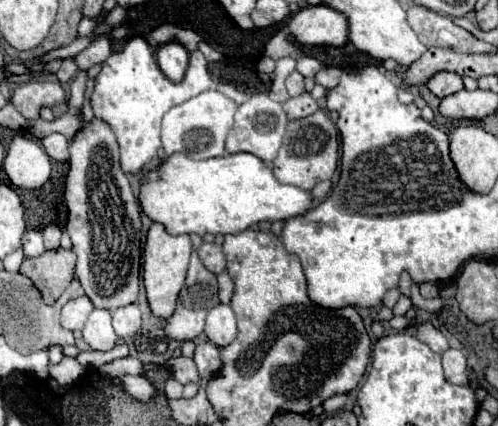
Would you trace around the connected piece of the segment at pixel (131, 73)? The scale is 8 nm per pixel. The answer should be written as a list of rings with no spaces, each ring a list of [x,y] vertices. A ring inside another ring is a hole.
[[[136,37],[130,39],[122,51],[112,53],[96,77],[96,87],[92,93],[94,115],[104,119],[116,133],[120,145],[120,163],[124,173],[140,173],[142,167],[156,157],[160,147],[160,121],[162,115],[178,103],[184,103],[198,93],[212,89],[214,83],[208,73],[208,61],[200,51],[192,53],[186,75],[180,83],[172,83],[158,67],[154,59],[154,49],[148,41]]]

